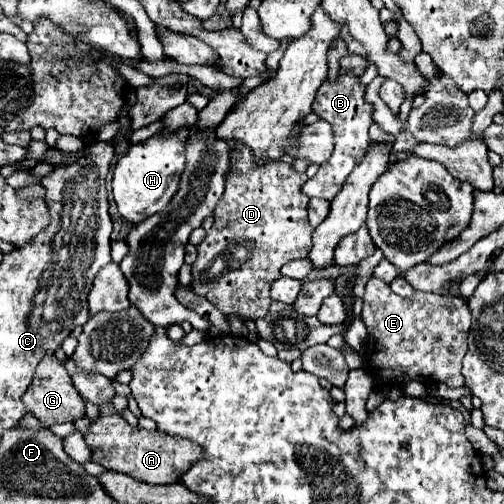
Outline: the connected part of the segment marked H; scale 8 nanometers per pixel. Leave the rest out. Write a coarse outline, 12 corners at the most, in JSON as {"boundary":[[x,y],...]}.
{"boundary":[[180,133],[132,145],[112,193],[130,223],[160,213],[184,171]]}

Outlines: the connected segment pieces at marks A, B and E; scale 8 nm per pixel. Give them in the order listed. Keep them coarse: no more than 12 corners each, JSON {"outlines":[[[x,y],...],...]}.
{"outlines":[[[112,403],[84,439],[92,461],[152,485],[178,483],[200,449],[130,427]],[[350,69],[324,79],[312,113],[334,151],[304,183],[332,201],[370,145],[374,105]],[[366,283],[374,389],[464,385],[462,297]]]}

